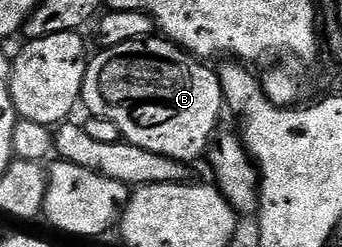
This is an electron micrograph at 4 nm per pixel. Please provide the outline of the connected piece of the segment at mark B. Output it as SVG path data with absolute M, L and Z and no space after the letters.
M150 37L148 39L136 39L134 43L124 43L123 45L115 45L114 47L107 47L96 52L98 55L88 60L87 66L85 68L85 76L83 77L83 85L81 86L81 97L80 102L85 103L85 107L89 110L88 114L95 119L106 119L107 121L111 121L111 125L115 125L119 129L119 133L121 134L121 139L126 143L130 143L131 145L139 145L139 149L151 149L151 153L163 153L163 157L171 157L175 161L179 161L180 163L188 163L190 165L196 164L195 161L197 158L204 156L206 152L208 152L211 144L214 142L215 136L218 134L217 131L217 122L221 119L221 111L223 115L223 108L225 107L225 98L223 97L223 89L221 88L221 76L218 74L216 70L213 71L212 66L206 65L204 62L198 61L194 56L190 55L188 51L182 51L180 47L175 43L169 42L168 39L164 37Z

